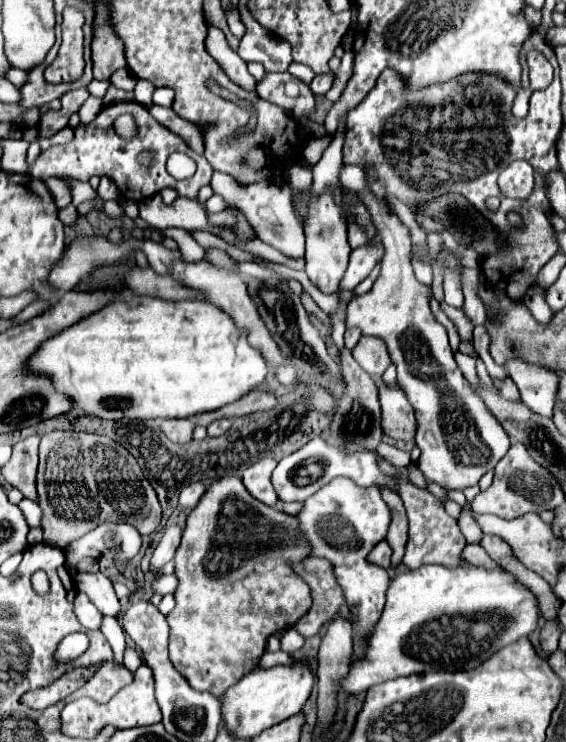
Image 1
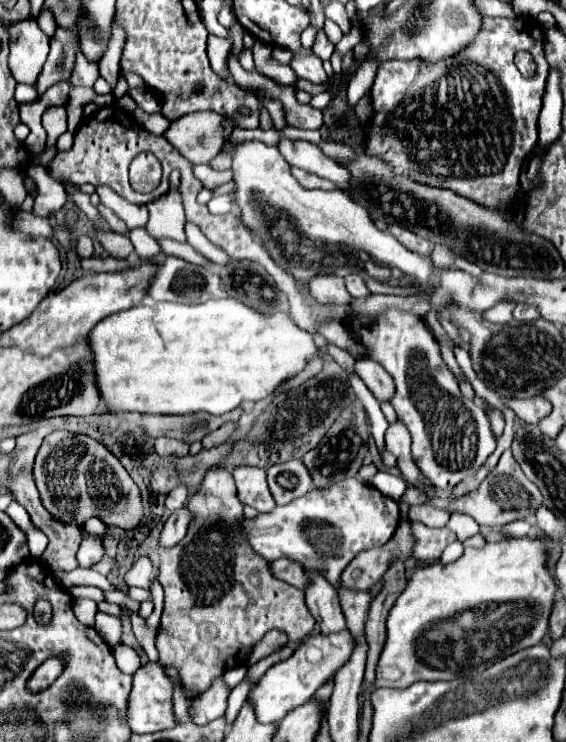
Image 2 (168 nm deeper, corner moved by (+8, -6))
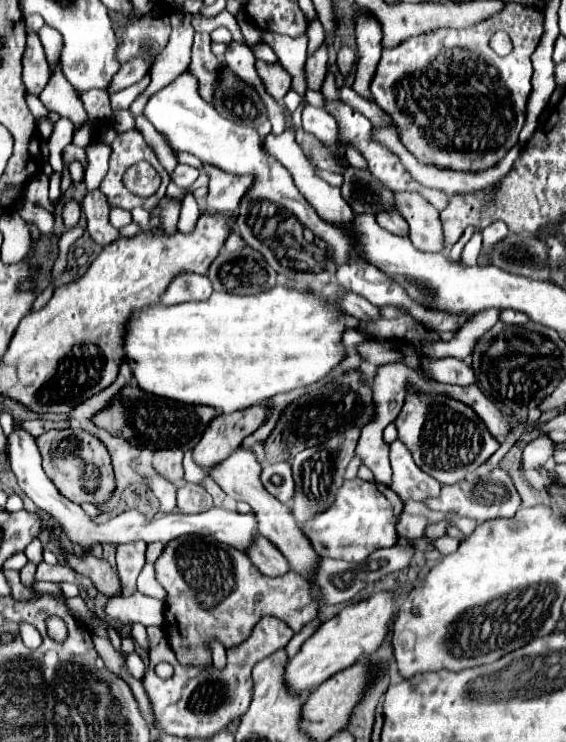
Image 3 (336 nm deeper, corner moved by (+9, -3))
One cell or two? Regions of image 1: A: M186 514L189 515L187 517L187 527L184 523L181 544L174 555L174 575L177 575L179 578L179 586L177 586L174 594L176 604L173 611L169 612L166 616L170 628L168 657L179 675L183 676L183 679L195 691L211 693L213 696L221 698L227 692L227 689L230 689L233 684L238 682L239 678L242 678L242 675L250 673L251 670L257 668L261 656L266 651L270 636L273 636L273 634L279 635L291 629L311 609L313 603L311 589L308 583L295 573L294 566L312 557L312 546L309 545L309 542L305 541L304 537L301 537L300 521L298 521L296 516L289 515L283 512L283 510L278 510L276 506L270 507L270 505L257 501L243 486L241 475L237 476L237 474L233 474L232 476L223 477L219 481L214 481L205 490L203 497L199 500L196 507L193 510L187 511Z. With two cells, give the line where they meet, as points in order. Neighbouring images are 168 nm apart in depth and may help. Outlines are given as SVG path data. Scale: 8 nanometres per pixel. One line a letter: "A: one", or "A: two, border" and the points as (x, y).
A: one

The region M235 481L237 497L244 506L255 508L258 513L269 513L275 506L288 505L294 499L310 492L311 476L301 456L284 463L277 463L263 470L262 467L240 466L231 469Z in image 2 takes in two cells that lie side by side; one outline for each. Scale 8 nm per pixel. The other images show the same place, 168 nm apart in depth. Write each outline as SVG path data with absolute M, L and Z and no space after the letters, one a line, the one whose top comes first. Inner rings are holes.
M301 456L266 469L266 481L276 506L288 505L310 492L311 476Z
M240 466L231 471L237 497L244 506L255 508L258 513L269 513L275 509L276 501L266 481L266 470L256 466Z

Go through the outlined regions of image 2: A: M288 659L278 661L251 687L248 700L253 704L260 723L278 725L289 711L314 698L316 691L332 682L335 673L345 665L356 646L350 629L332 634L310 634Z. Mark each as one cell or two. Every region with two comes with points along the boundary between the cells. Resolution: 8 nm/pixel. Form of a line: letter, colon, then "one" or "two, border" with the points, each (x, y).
A: one

